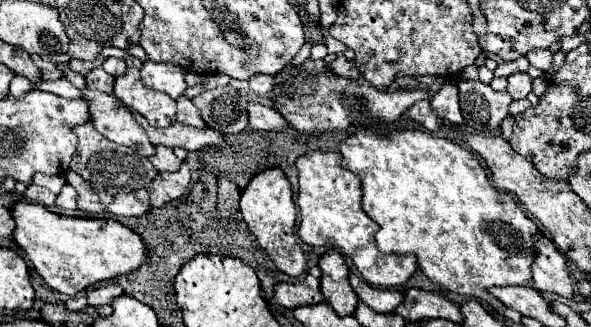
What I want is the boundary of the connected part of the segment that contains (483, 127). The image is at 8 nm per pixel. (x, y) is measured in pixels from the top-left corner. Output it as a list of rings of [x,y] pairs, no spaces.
[[[461,80],[459,104],[465,118],[463,128],[471,134],[499,136],[499,124],[509,116],[509,104],[513,98],[507,92],[495,92],[489,84]]]

